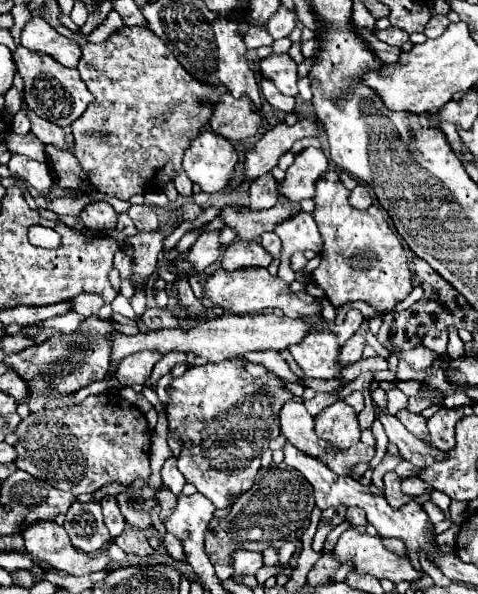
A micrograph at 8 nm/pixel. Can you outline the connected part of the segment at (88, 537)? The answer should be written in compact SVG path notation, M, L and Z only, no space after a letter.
M72 503L66 513L64 529L72 545L84 553L102 549L110 541L110 533L102 521L100 503Z

